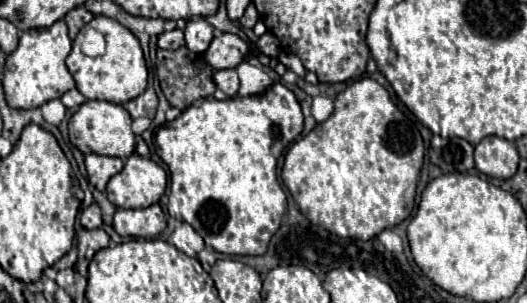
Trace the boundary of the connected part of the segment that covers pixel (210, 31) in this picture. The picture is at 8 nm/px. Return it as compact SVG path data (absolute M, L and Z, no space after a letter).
M192 18L184 28L184 38L186 38L186 46L192 52L204 54L214 38L214 28L204 18Z

